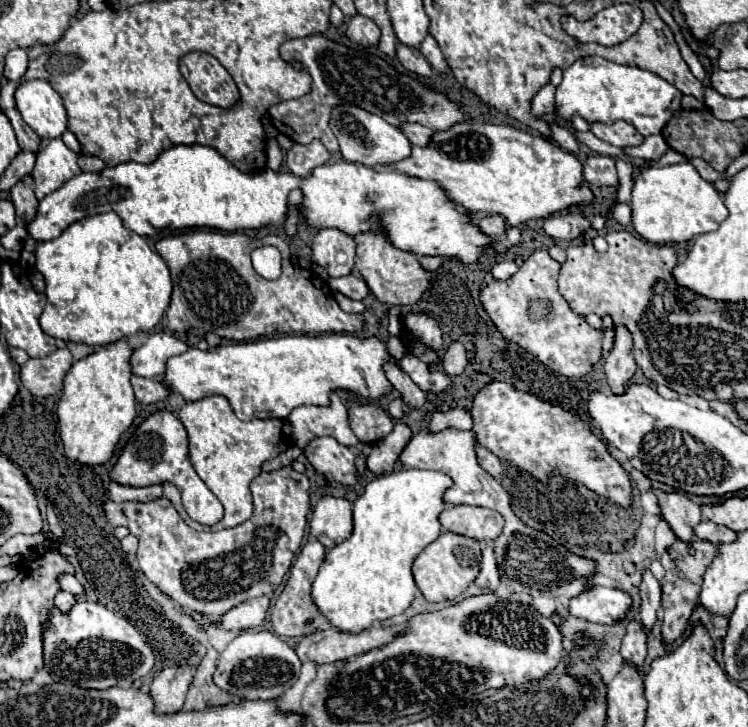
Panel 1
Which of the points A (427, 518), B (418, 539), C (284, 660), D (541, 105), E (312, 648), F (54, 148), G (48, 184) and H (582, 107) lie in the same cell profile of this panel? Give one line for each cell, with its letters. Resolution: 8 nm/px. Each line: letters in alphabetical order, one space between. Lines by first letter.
A B
C
D
E
F G
H

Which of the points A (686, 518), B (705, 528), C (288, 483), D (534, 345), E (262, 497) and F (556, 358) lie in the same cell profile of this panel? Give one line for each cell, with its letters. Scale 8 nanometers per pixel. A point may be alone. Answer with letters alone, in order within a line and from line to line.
A
B
C E
D F

